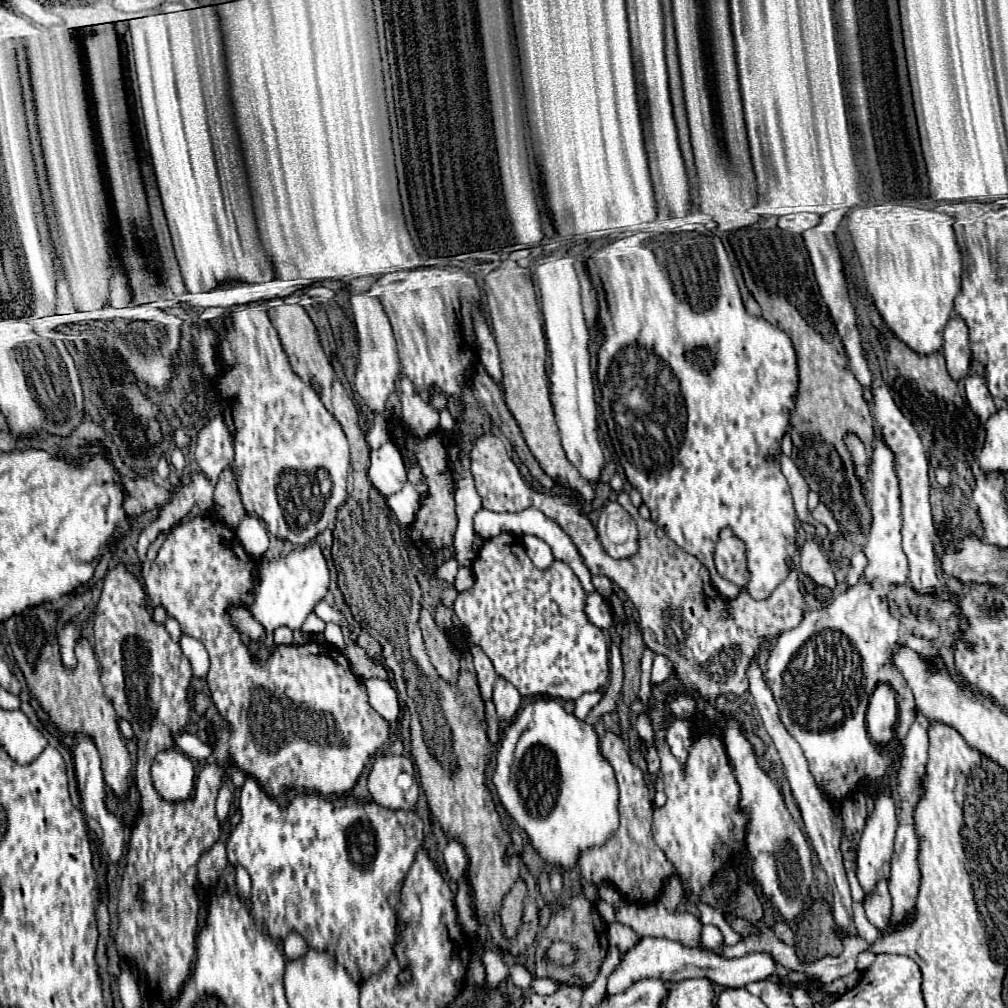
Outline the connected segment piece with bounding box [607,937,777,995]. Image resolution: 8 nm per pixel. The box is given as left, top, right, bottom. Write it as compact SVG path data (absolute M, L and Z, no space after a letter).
M643 937L637 945L625 952L617 969L611 971L607 979L607 995L623 993L635 981L649 979L649 977L657 977L669 983L677 983L681 979L691 979L691 977L707 977L719 983L721 987L743 987L747 983L763 981L771 977L775 969L777 969L777 961L767 953L751 953L739 959L723 959L717 953L707 951L707 949L697 949L697 947L689 949L677 941Z

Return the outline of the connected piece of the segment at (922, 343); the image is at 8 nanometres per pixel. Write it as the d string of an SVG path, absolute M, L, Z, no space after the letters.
M891 201L855 207L849 213L847 229L851 233L857 257L863 267L865 285L877 311L887 327L913 351L929 355L941 349L943 329L953 315L953 299L961 291L961 251L953 233L953 217L929 209L917 209L907 205L895 205Z

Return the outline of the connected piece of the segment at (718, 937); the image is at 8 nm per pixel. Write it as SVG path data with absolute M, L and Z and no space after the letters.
M707 925L707 927L703 927L701 941L703 941L703 945L707 945L709 949L715 949L715 947L719 947L719 945L723 943L723 935L721 935L721 931L719 931L715 925Z

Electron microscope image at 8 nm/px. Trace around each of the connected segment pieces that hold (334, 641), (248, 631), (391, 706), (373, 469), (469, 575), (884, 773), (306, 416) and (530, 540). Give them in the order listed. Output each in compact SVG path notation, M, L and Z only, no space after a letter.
M327 623L323 635L325 635L325 641L331 643L333 647L337 647L337 649L343 649L343 647L345 647L343 633L341 633L341 627L339 627L339 625L335 625L335 623Z
M231 609L231 619L233 619L235 627L237 627L245 637L249 637L251 641L263 637L263 633L259 633L259 623L251 617L251 613L249 613L247 609Z
M365 679L363 681L367 687L369 703L373 709L387 721L395 723L399 717L399 701L397 701L397 691L387 679Z
M387 441L379 449L371 451L369 479L373 487L385 497L401 491L401 487L407 483L407 469L395 443Z
M461 567L459 573L457 573L457 581L453 585L459 593L463 593L465 589L471 589L473 587L473 571L469 567Z
M875 431L873 437L873 457L871 457L871 473L869 473L869 503L871 503L871 533L869 543L865 547L865 555L869 565L861 577L861 581L849 587L845 593L837 595L835 601L823 609L805 611L805 619L799 627L783 633L775 639L775 645L769 649L767 657L767 685L773 691L773 697L779 705L781 721L785 729L797 739L801 745L807 761L809 771L813 773L817 785L835 801L841 801L847 793L851 793L851 783L847 783L847 773L851 767L865 764L864 779L883 781L892 772L893 755L877 750L867 735L865 725L865 711L867 701L877 683L893 683L897 687L897 703L899 703L899 723L897 723L897 737L905 739L913 717L915 717L915 703L913 693L907 687L905 679L899 671L889 667L889 659L893 649L899 641L899 621L895 621L889 613L889 605L883 599L895 585L907 581L907 557L901 549L901 499L899 499L899 481L897 481L897 465L893 465L893 451L881 441L881 433Z
M259 303L239 305L225 317L225 329L219 335L219 355L227 371L215 383L217 403L235 445L233 471L237 473L241 503L247 513L255 513L265 521L273 537L305 545L335 521L337 507L347 499L345 479L351 465L347 437L337 419L325 409L317 389L293 373L277 331Z
M525 535L523 537L523 545L525 545L525 551L527 551L527 555L531 557L531 561L533 561L533 565L537 569L549 569L551 563L555 561L549 545L545 541L541 541L539 537Z

